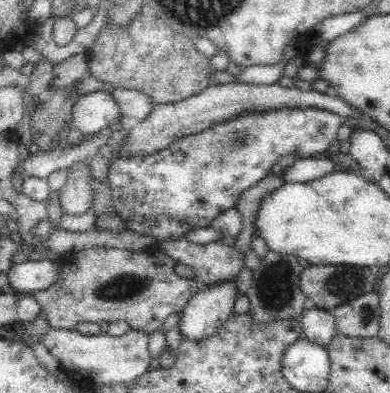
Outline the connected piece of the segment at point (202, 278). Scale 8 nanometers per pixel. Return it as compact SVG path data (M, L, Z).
M184 239L158 241L156 249L168 254L177 263L190 267L194 273L194 280L200 288L234 283L245 268L244 253L236 252L234 246L218 244L196 245Z

